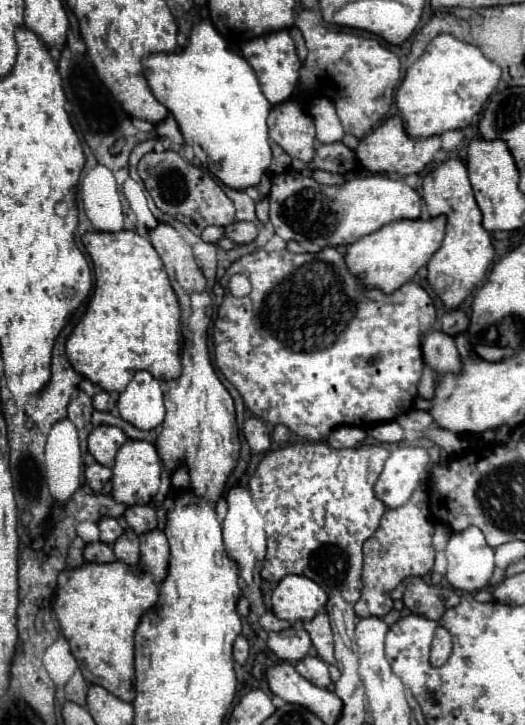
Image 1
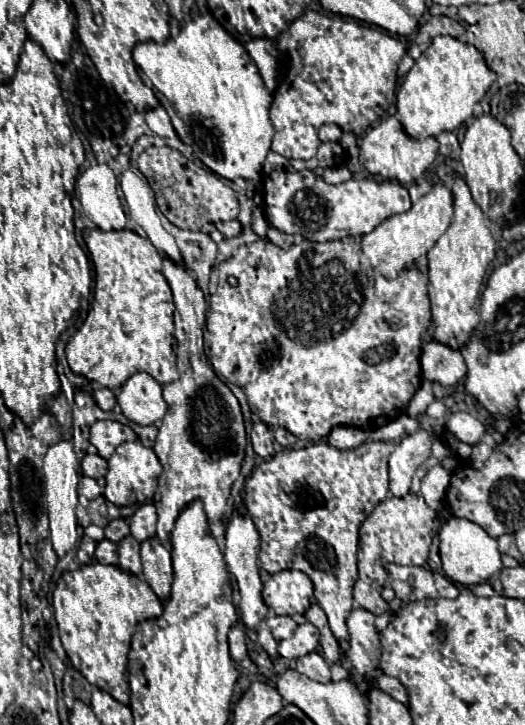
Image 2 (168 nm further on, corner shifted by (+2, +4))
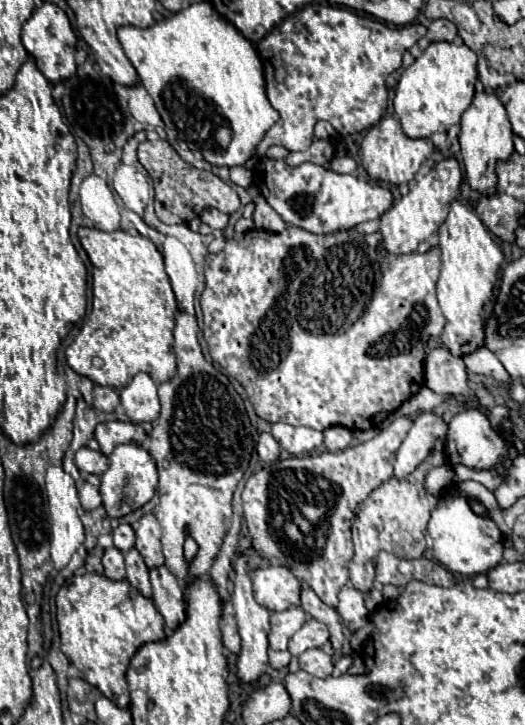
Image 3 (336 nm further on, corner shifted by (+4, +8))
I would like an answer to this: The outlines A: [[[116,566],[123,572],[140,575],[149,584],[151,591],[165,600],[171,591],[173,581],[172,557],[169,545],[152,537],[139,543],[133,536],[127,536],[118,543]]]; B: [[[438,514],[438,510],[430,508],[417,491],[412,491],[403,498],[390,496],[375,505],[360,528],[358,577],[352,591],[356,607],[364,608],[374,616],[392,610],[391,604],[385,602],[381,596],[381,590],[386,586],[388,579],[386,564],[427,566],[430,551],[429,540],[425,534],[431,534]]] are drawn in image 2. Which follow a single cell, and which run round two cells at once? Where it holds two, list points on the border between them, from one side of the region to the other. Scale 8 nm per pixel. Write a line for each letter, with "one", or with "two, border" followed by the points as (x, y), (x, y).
A: two, border (140, 543), (140, 559), (140, 574)
B: one

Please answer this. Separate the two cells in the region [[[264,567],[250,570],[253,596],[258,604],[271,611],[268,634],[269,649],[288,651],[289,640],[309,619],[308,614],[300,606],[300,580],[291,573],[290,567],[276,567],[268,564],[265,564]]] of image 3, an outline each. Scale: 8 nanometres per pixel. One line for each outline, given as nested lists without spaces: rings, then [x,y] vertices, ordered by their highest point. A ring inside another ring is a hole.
[[[264,565],[265,568],[250,570],[253,596],[258,604],[268,608],[271,612],[280,612],[287,608],[300,605],[301,584],[298,578],[291,573],[290,567]]]
[[[300,605],[287,608],[280,612],[271,612],[270,632],[268,634],[269,649],[288,651],[289,640],[300,630],[309,616]]]

